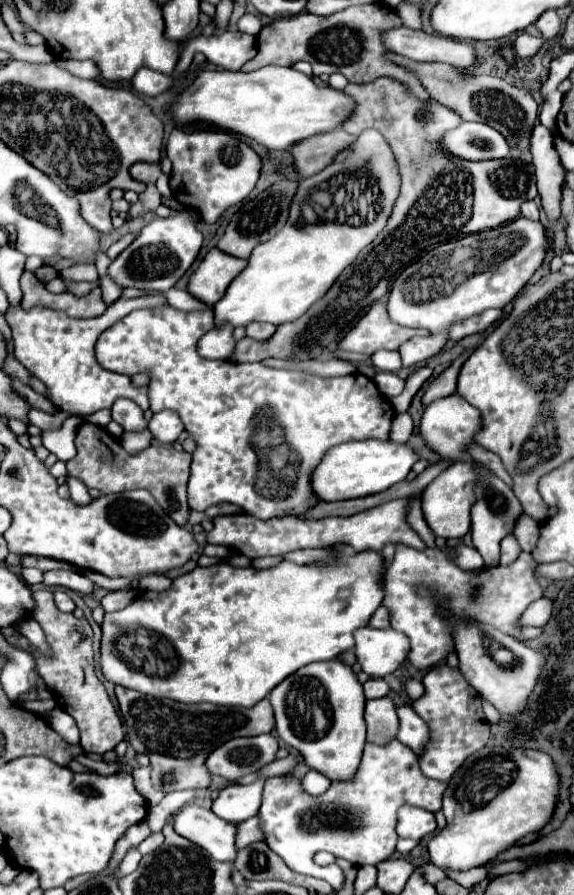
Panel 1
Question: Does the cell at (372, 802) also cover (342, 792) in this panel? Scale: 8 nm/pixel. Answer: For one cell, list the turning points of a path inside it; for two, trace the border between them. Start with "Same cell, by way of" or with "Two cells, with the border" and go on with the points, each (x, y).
Same cell, by way of (357, 800)

